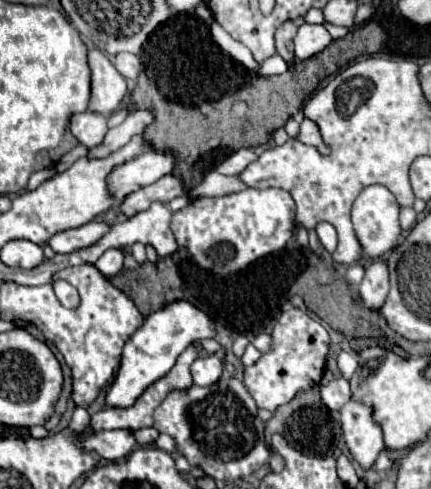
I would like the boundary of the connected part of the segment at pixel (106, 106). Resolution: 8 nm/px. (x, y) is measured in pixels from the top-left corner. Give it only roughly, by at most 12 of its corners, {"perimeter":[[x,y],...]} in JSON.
{"perimeter":[[88,50],[88,110],[108,118],[126,96],[126,80],[110,58]]}

